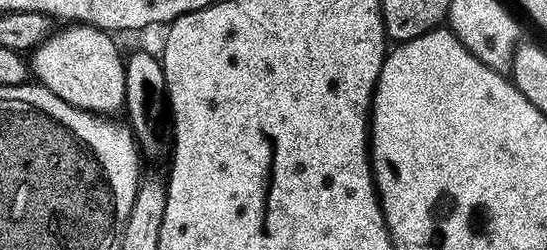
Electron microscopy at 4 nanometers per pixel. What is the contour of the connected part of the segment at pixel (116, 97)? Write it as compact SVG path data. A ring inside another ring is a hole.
M89 25L63 27L66 28L55 30L29 56L33 78L76 109L103 117L117 116L117 111L126 105L126 64L123 52L118 52L114 44L115 36Z

